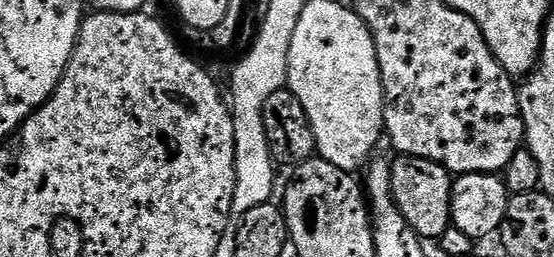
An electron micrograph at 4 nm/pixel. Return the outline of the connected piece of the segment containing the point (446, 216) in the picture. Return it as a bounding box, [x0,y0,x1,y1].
[390,155,453,241]

